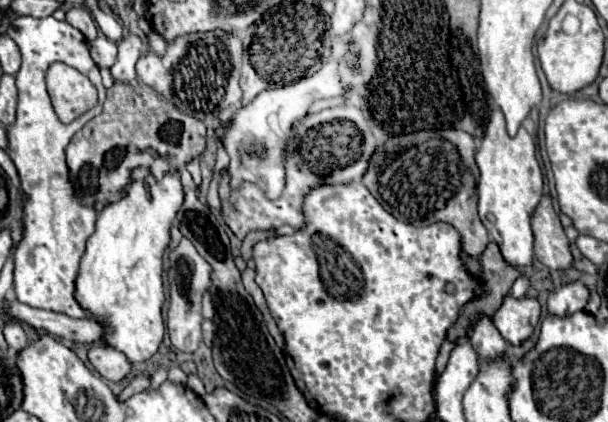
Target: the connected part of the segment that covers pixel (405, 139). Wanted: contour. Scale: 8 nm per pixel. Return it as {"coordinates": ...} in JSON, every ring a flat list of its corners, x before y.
{"coordinates":[[456,128,416,130,400,136,388,136,384,144,376,146,370,156,368,170,362,184,394,218,412,224,428,226,434,222,452,224,462,236,462,252,480,258,490,236,478,218,476,184,480,178,474,162,474,138]]}

